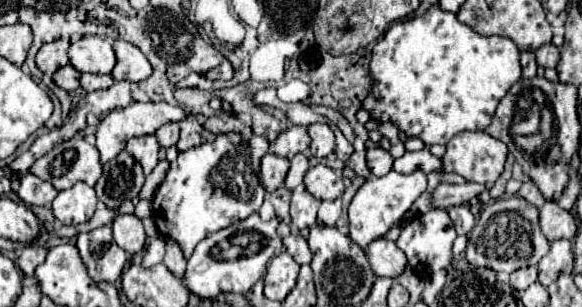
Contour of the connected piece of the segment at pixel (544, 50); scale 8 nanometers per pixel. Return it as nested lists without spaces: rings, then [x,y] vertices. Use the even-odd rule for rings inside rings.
[[[542,45],[536,51],[536,61],[542,67],[556,67],[558,59],[560,59],[560,51],[558,51],[556,45]]]

